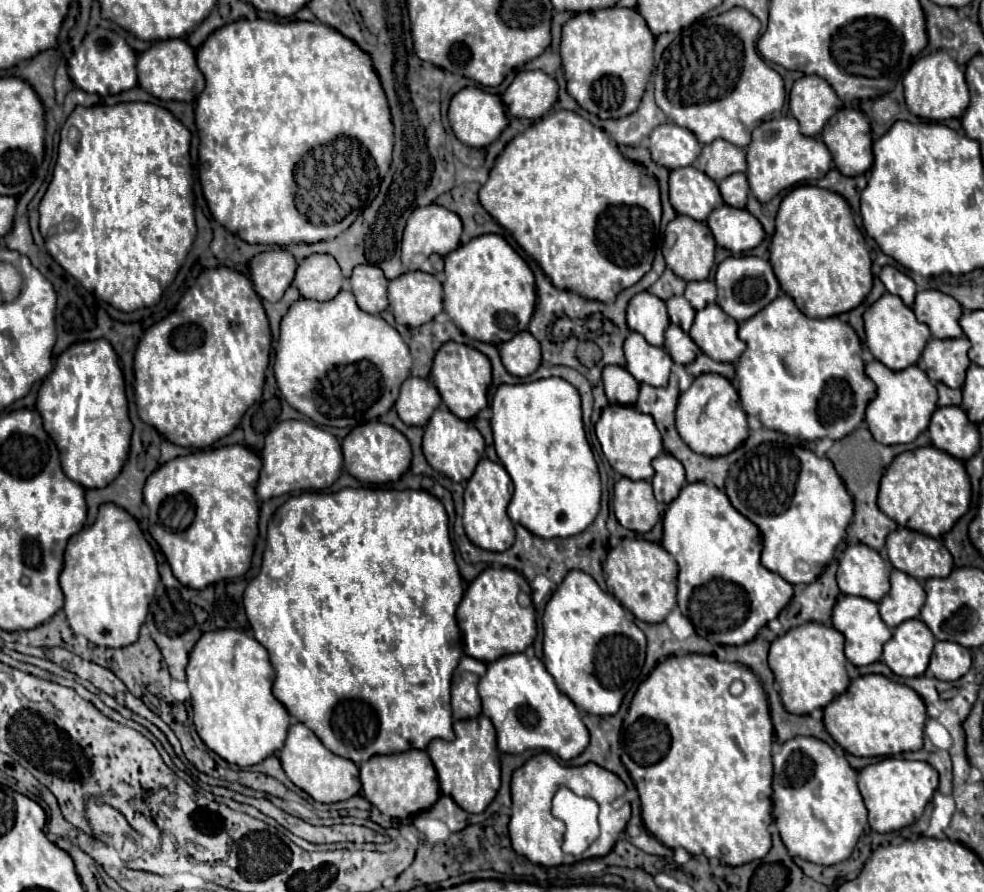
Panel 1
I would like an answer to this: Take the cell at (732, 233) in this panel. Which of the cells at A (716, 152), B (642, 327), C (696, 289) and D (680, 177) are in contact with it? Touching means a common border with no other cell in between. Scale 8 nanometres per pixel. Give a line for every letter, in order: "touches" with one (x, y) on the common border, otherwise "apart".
A: apart
B: apart
C: apart
D: touches (712, 210)

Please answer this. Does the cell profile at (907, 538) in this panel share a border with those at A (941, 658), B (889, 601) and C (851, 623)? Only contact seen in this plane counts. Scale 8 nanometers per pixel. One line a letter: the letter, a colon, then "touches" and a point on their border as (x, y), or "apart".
A: apart
B: touches (907, 574)
C: apart

